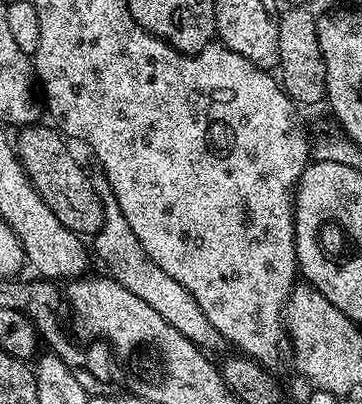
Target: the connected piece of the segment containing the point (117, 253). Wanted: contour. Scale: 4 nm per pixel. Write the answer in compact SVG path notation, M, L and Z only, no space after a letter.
M101 171L90 174L93 181L93 189L101 197L102 211L105 213L105 221L102 229L99 230L91 243L95 247L98 257L107 265L110 278L115 279L119 284L125 286L131 293L140 297L141 301L146 301L153 309L164 317L165 321L173 325L182 336L186 337L191 343L199 347L213 351L213 348L224 346L223 335L217 333L215 327L209 323L193 295L189 293L183 285L169 277L163 269L148 258L144 249L133 234L121 207L117 202L116 194L112 191L108 179Z

